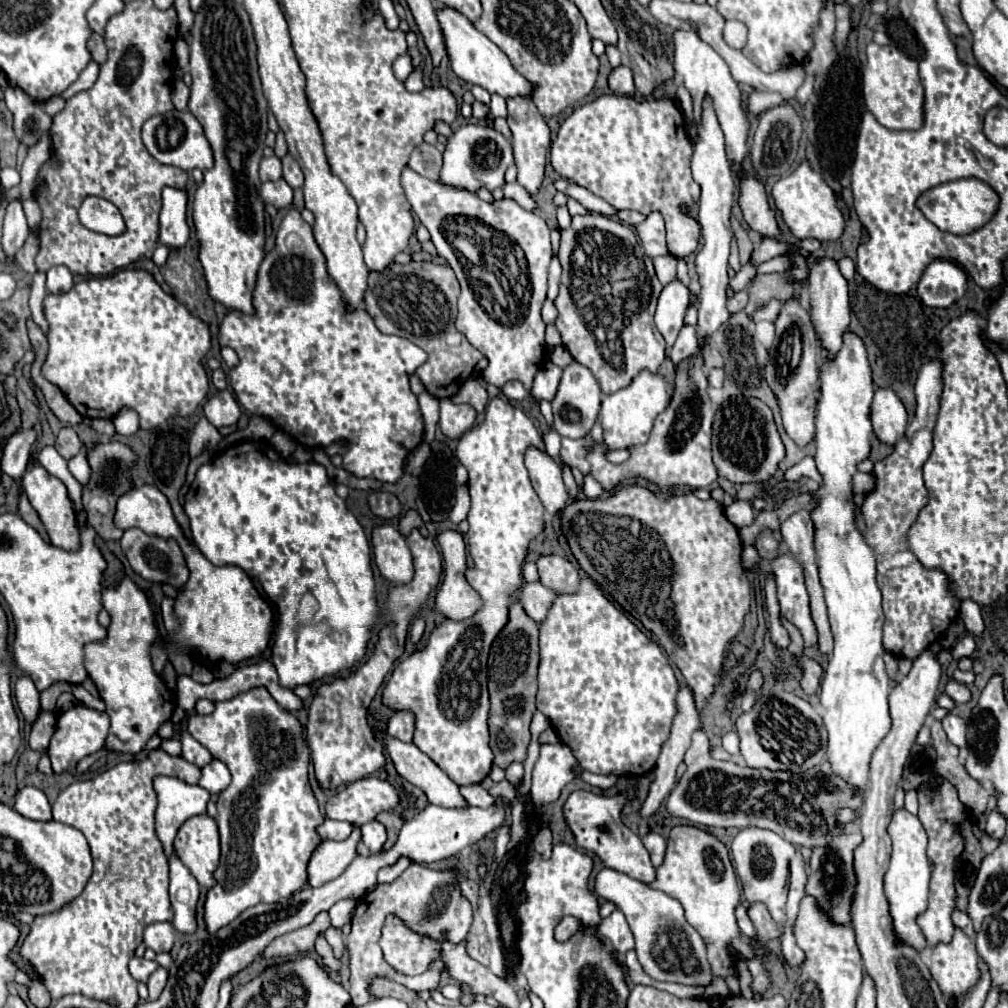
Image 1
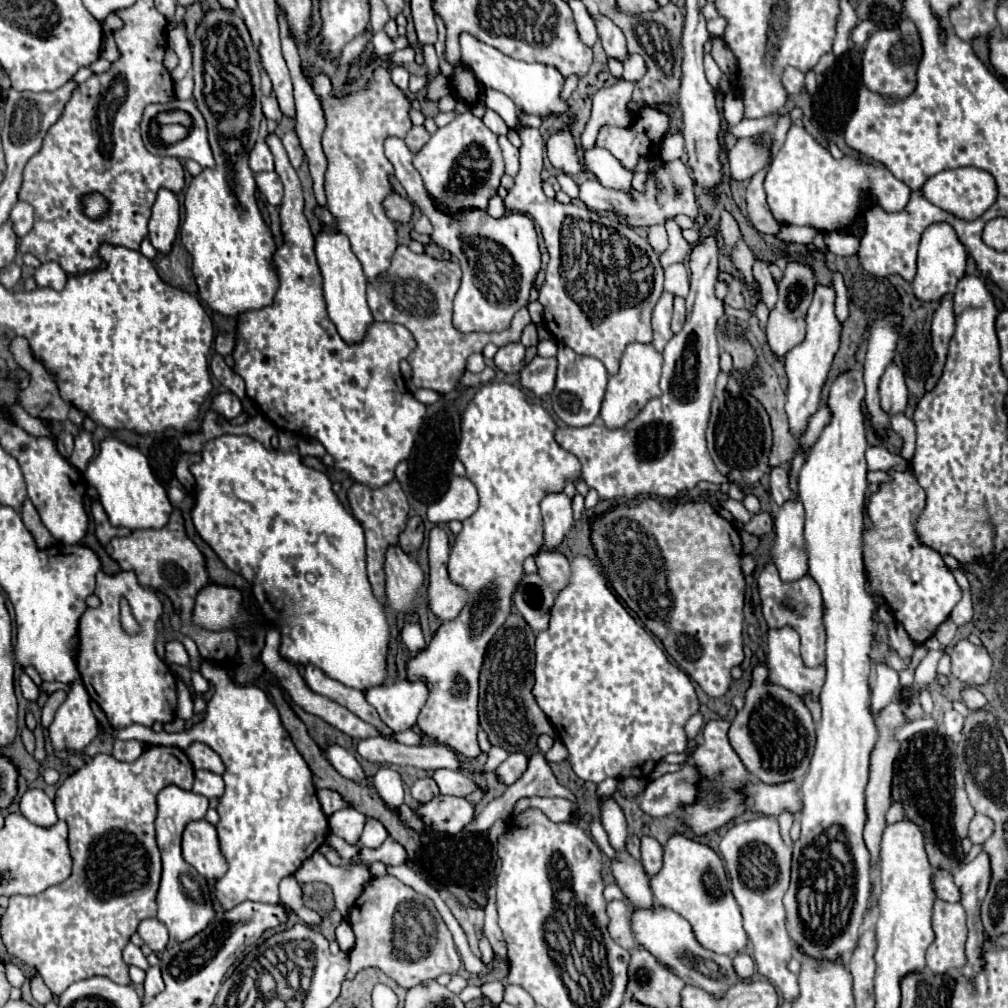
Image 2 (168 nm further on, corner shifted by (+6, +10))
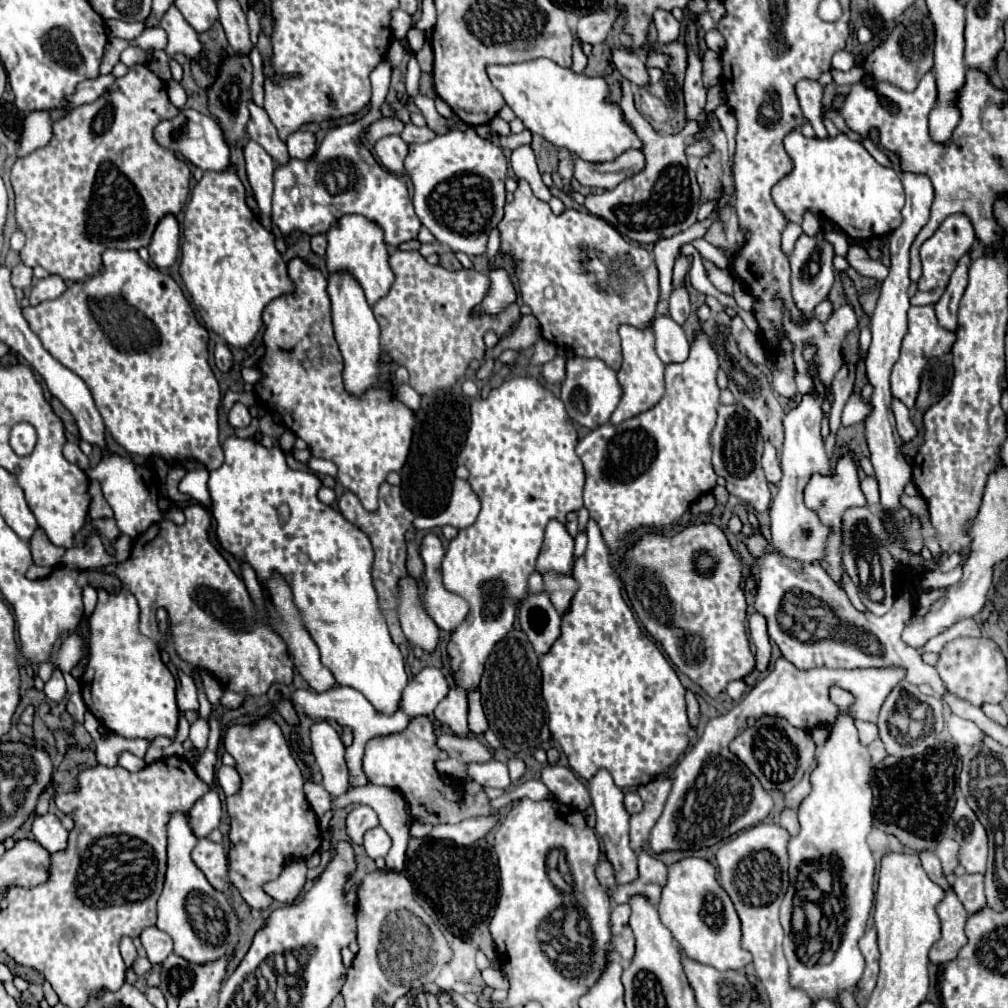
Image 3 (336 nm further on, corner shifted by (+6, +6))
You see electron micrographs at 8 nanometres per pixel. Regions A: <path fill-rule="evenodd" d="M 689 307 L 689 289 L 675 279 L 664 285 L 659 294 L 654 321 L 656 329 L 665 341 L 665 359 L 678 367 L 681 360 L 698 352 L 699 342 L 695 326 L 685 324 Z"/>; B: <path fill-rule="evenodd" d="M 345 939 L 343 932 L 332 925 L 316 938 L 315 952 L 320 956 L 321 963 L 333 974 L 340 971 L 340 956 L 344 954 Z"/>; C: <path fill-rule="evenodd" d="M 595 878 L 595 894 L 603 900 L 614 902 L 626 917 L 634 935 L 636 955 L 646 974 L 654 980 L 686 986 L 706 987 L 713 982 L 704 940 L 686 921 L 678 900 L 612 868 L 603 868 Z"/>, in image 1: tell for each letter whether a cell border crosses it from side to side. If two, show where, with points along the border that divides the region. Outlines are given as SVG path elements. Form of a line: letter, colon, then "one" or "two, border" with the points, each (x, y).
A: two, border (684, 322), (671, 345), (668, 360)
B: two, border (322, 934), (330, 946), (332, 954), (339, 959)
C: one

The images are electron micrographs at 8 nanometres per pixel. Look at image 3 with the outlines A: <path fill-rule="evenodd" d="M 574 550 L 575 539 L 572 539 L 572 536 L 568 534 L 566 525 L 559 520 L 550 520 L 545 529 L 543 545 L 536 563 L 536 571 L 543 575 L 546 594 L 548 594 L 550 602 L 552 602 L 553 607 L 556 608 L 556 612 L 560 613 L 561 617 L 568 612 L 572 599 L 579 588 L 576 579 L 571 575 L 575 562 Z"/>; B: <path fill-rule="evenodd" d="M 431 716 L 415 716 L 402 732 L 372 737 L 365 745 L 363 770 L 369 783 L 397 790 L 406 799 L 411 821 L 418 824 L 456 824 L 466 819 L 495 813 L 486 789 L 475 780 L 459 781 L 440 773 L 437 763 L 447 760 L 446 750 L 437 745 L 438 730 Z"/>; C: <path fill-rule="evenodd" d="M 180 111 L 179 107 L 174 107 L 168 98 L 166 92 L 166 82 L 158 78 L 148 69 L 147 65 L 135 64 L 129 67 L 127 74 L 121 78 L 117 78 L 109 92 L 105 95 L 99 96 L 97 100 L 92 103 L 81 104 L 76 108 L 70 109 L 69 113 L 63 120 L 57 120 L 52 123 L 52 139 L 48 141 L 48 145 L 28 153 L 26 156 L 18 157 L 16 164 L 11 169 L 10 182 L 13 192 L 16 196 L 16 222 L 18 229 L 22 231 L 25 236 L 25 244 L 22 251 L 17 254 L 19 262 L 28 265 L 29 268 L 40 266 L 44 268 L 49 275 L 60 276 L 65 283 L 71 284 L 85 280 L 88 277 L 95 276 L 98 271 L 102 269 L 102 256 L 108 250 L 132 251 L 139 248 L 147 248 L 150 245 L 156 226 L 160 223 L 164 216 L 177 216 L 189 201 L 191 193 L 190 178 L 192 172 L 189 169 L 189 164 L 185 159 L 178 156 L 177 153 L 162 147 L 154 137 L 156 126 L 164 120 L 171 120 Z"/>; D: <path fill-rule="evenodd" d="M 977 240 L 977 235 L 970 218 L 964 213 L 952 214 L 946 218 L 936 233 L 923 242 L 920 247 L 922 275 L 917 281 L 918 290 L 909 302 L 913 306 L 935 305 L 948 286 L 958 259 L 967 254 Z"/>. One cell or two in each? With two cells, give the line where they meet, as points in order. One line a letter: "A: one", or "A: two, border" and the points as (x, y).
A: two, border (542, 574), (548, 571), (555, 571), (571, 575)
B: one
C: one
D: one

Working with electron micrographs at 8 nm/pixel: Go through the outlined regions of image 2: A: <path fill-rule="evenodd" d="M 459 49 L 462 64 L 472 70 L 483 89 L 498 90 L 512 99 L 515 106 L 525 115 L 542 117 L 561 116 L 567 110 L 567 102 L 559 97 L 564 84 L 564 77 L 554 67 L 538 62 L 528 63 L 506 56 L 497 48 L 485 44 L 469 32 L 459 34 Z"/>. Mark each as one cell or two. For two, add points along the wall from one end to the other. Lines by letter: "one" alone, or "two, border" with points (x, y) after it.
A: one

